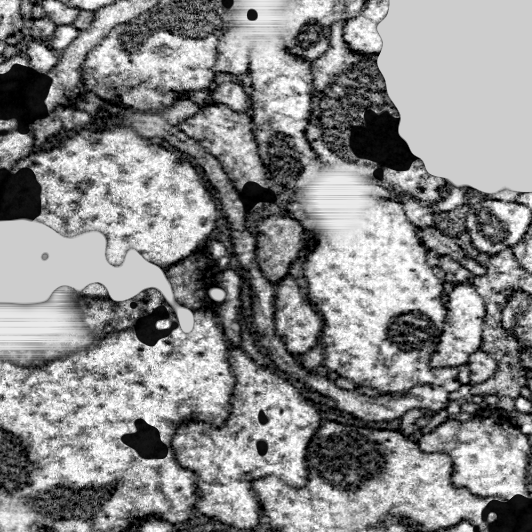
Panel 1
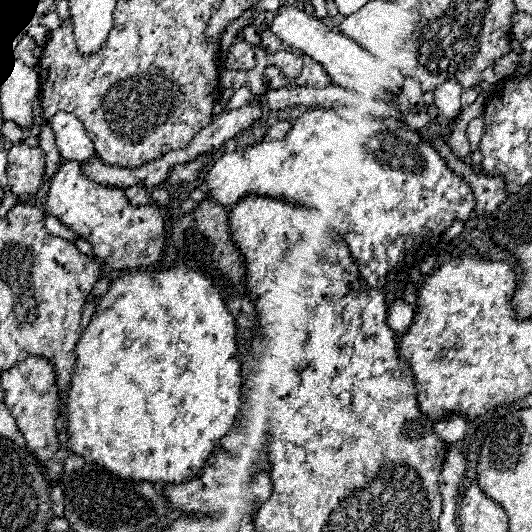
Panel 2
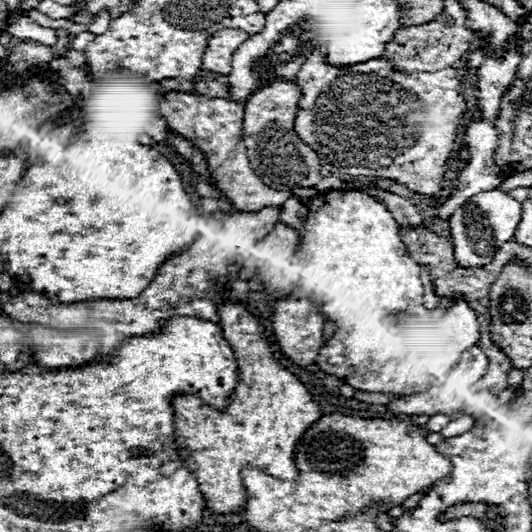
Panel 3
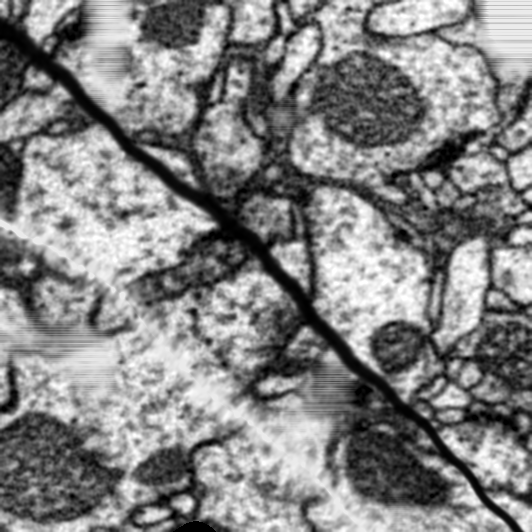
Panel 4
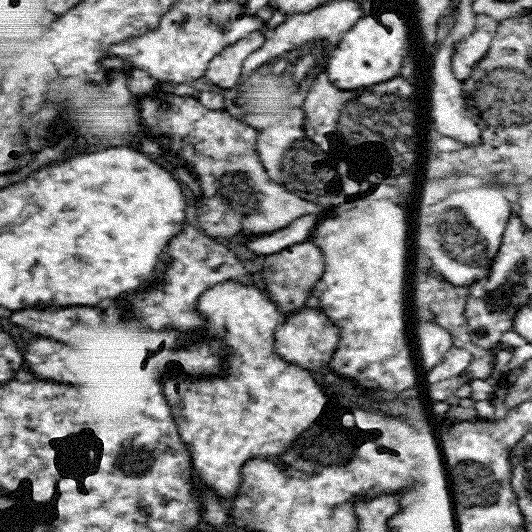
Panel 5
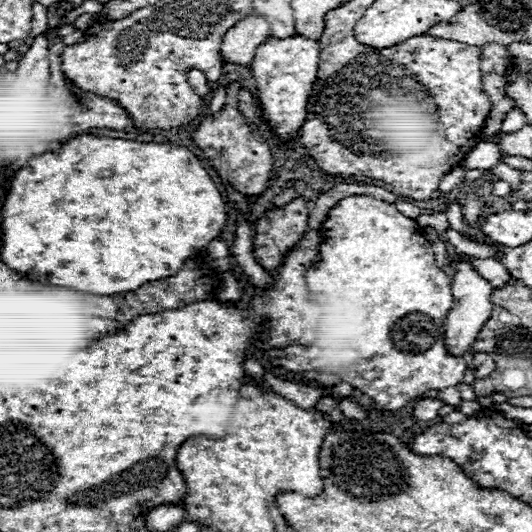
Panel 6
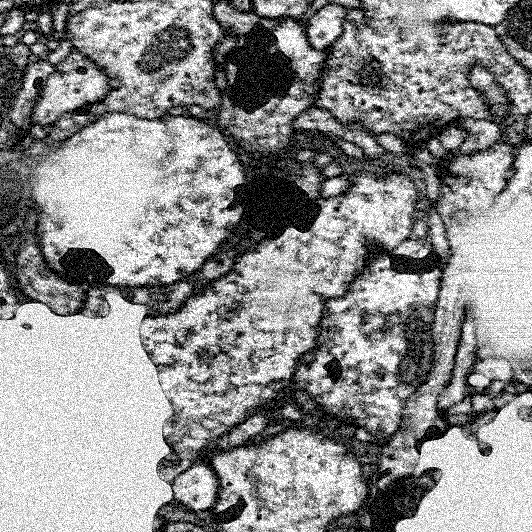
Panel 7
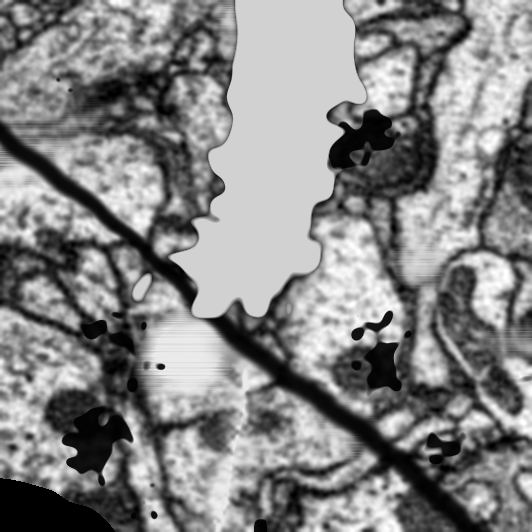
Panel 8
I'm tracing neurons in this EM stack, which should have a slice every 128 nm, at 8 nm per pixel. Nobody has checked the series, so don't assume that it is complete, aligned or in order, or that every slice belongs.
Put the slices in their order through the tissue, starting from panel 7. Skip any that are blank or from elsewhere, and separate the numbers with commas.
7, 2, 4, 6, 1, 3, 5, 8

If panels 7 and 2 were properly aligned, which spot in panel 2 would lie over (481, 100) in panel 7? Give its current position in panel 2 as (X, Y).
(191, 11)

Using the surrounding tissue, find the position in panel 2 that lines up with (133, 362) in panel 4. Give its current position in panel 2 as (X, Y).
(306, 432)

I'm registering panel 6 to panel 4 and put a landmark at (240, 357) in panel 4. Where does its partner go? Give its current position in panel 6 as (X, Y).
(236, 369)

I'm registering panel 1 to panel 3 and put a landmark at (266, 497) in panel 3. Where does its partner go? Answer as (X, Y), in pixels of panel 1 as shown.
(261, 494)

